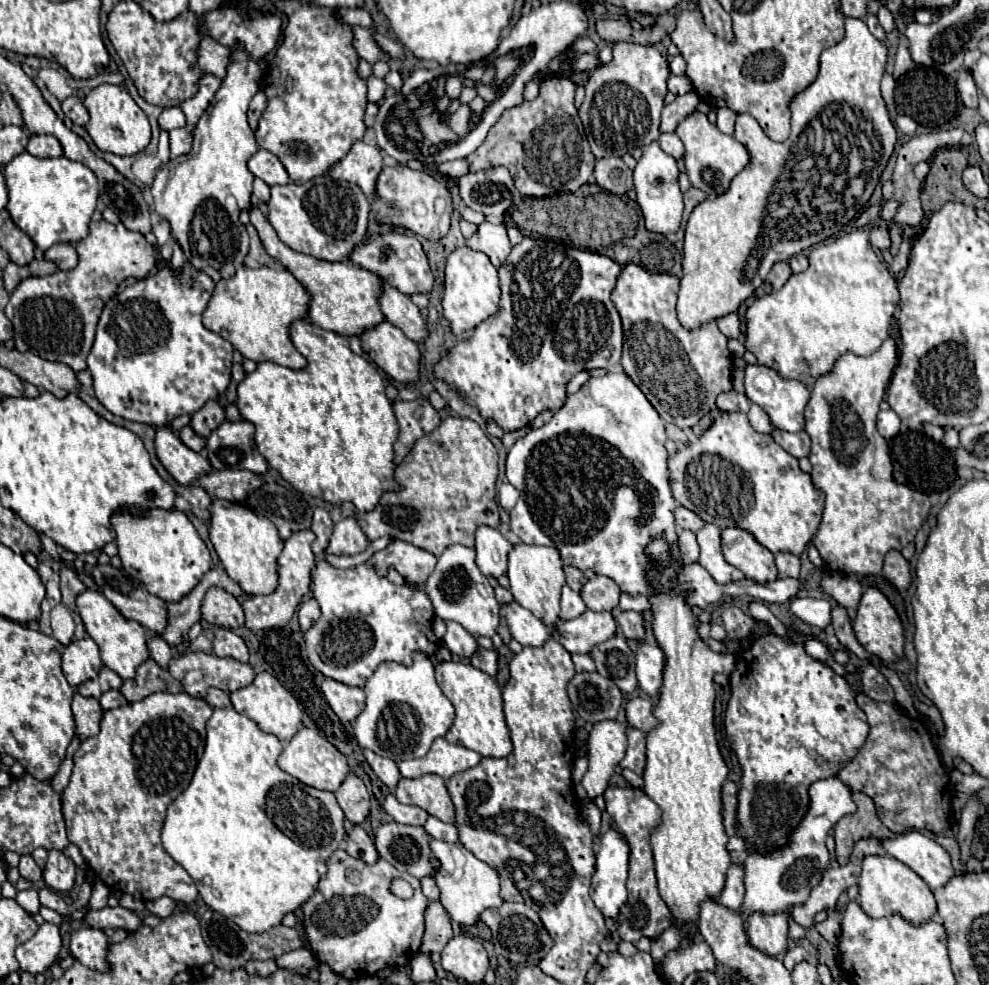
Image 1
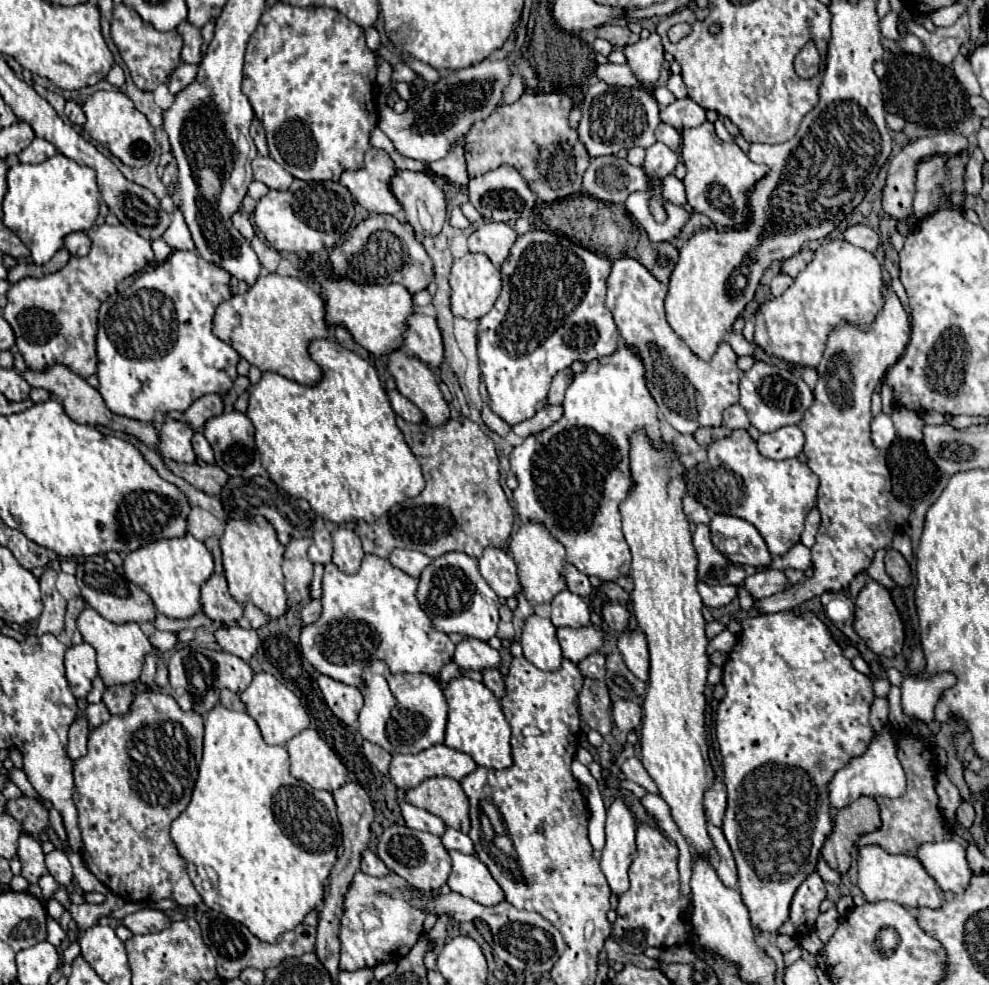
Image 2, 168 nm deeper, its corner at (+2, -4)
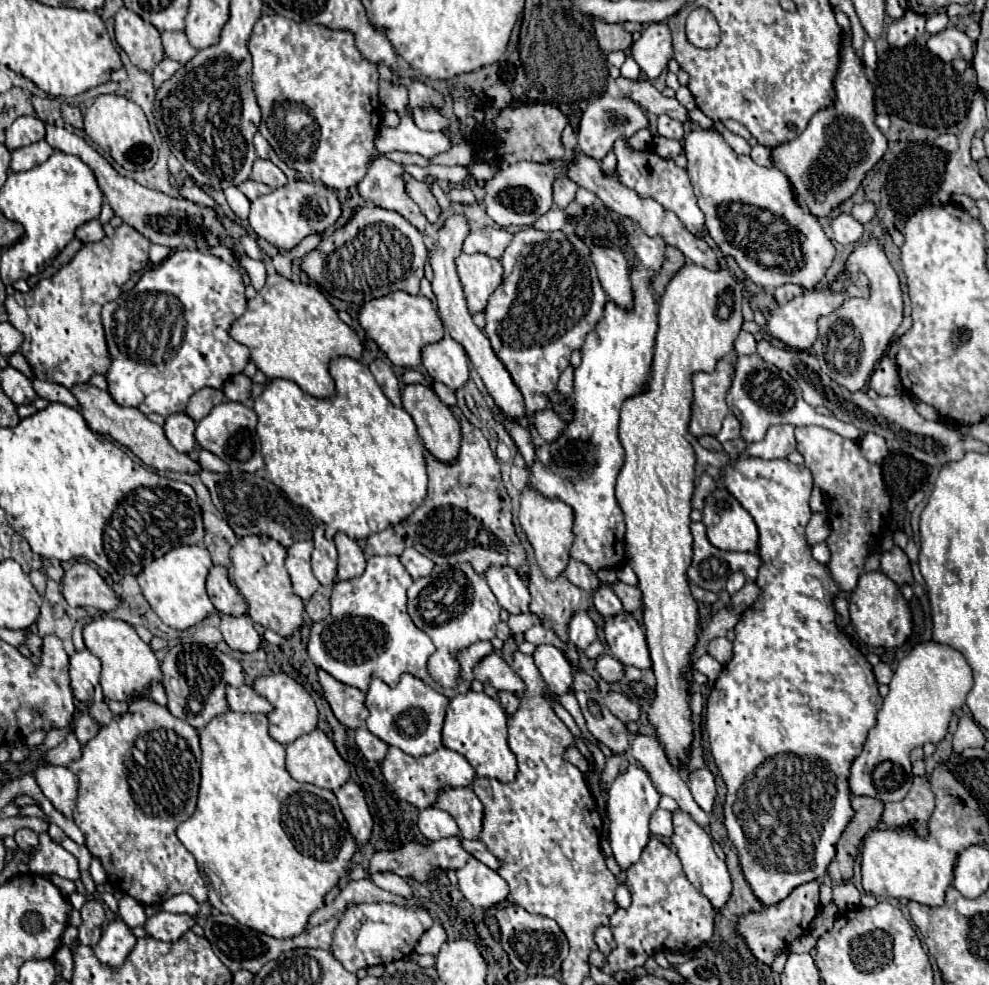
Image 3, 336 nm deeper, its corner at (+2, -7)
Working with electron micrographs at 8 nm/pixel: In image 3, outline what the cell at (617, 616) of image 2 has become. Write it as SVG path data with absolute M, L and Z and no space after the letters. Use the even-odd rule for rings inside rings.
M600 585L594 591L594 607L602 617L612 617L612 615L618 615L620 611L624 611L620 599L614 595L610 585Z

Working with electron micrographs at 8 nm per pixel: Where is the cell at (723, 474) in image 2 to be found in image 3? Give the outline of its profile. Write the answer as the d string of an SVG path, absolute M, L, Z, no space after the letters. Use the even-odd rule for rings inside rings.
M738 457L736 461L730 461L730 465L726 465L722 469L720 475L720 485L736 497L736 501L752 515L758 533L760 533L760 541L758 541L758 555L762 559L762 567L758 571L758 579L756 583L762 589L762 595L758 597L758 601L752 605L752 609L748 609L740 623L736 625L736 639L734 639L734 655L732 659L724 665L720 677L716 679L716 683L712 685L712 693L708 697L706 703L706 727L708 727L708 739L710 739L710 751L712 757L716 761L716 767L726 783L726 803L724 803L724 825L728 831L728 839L734 843L736 851L738 851L738 859L740 859L740 867L742 873L746 877L746 883L752 887L752 893L756 895L756 899L764 905L776 905L782 899L786 899L798 885L820 879L826 873L828 863L832 861L834 853L836 853L836 843L844 831L844 827L848 825L848 821L852 819L854 811L850 807L850 791L848 791L848 775L850 775L850 763L854 757L858 757L858 753L862 751L862 745L866 741L868 731L876 725L876 711L880 711L880 703L882 697L878 693L878 683L874 679L872 673L872 665L866 661L866 657L850 643L850 639L838 631L836 623L834 623L834 607L832 601L834 597L840 593L836 583L830 577L830 571L822 565L822 587L814 587L816 577L818 577L818 563L812 559L810 555L810 547L806 545L804 539L804 527L808 525L812 513L810 513L810 495L812 495L812 473L808 471L806 465L794 465L788 459L774 459L774 461L764 461L764 459L754 459L754 457Z

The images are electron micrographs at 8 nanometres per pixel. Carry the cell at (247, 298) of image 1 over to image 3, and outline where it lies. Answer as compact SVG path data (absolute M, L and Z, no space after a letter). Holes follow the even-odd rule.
M278 273L268 275L266 285L248 301L246 311L232 323L228 333L250 349L250 361L266 377L294 381L302 391L314 397L330 397L334 393L334 381L328 373L330 359L338 355L352 359L362 357L358 335L338 319L336 309L326 297L314 285L292 283Z

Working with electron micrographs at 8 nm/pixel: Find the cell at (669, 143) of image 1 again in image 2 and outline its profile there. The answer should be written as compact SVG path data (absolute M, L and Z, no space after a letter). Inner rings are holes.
M660 122L658 128L656 128L656 138L658 138L658 142L664 142L672 150L680 148L680 132L670 124Z

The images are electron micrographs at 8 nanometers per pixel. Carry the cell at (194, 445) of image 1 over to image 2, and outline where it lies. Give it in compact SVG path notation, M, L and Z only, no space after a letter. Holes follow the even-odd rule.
M200 432L194 434L194 438L192 438L192 446L194 446L194 452L196 452L196 456L198 456L200 460L204 460L204 462L208 462L208 464L214 464L212 446L208 444L208 440L206 440Z

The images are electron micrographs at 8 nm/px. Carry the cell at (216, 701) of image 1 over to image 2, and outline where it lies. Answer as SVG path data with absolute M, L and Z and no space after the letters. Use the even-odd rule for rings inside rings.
M224 690L220 696L222 696L222 706L226 706L226 708L230 708L230 710L244 710L244 708L246 708L236 692Z

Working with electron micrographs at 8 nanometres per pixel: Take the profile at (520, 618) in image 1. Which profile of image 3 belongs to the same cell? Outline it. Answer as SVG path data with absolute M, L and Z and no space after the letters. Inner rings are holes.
M538 645L532 657L546 685L556 695L566 693L568 687L572 685L572 667L564 659L564 655L554 645Z

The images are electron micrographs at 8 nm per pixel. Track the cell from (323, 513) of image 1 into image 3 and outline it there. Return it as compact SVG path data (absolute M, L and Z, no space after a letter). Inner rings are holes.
M318 523L314 531L314 551L311 555L312 571L322 585L336 581L336 547L324 537L324 523Z

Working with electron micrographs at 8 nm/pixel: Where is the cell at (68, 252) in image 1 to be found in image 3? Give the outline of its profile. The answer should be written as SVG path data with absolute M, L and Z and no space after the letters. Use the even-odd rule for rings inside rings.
M98 219L84 223L76 231L76 239L80 239L82 243L94 243L94 241L100 241L102 237L104 237L104 231L102 231L102 225Z

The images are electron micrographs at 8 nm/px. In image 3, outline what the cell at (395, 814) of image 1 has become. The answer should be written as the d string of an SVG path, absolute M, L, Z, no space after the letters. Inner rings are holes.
M428 807L428 809L418 811L418 829L430 841L458 835L456 821L446 811L440 811L436 807Z

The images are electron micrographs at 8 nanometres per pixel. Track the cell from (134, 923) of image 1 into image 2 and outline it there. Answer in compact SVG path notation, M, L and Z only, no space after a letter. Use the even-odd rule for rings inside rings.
M146 908L134 914L128 914L122 920L124 926L128 926L134 934L154 934L154 932L162 932L164 928L168 928L172 924L170 916L162 910L156 908Z

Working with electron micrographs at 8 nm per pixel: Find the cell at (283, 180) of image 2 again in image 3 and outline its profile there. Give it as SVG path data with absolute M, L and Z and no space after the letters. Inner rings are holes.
M256 159L254 171L252 171L252 177L250 179L258 181L258 183L264 183L264 185L268 185L272 189L282 187L282 185L288 183L286 175L272 161L266 161L266 159Z

